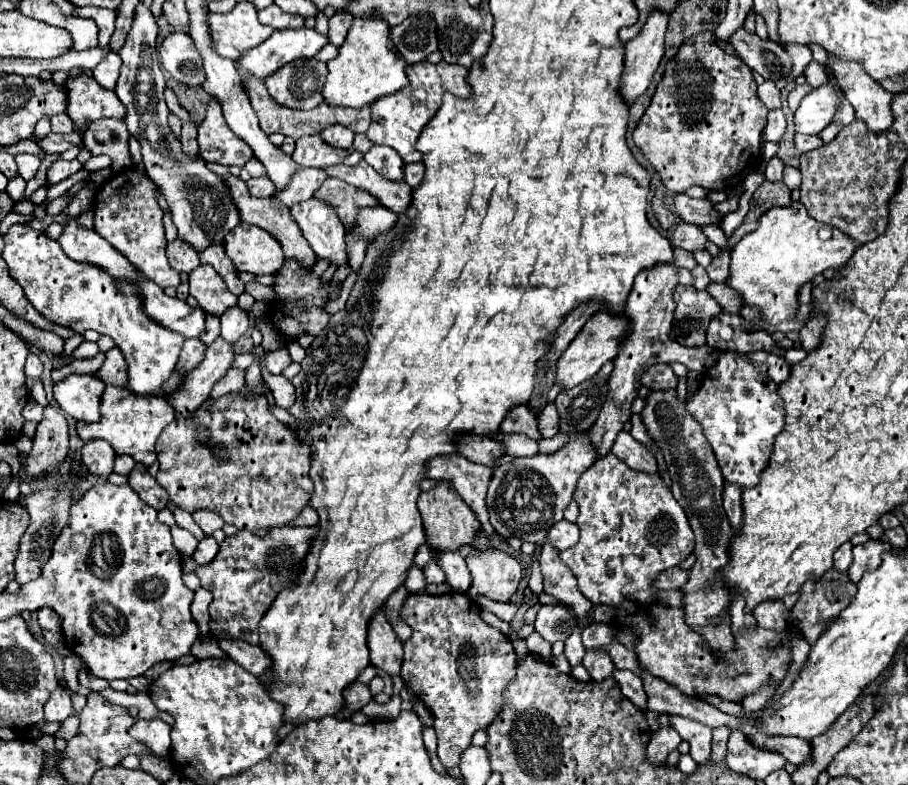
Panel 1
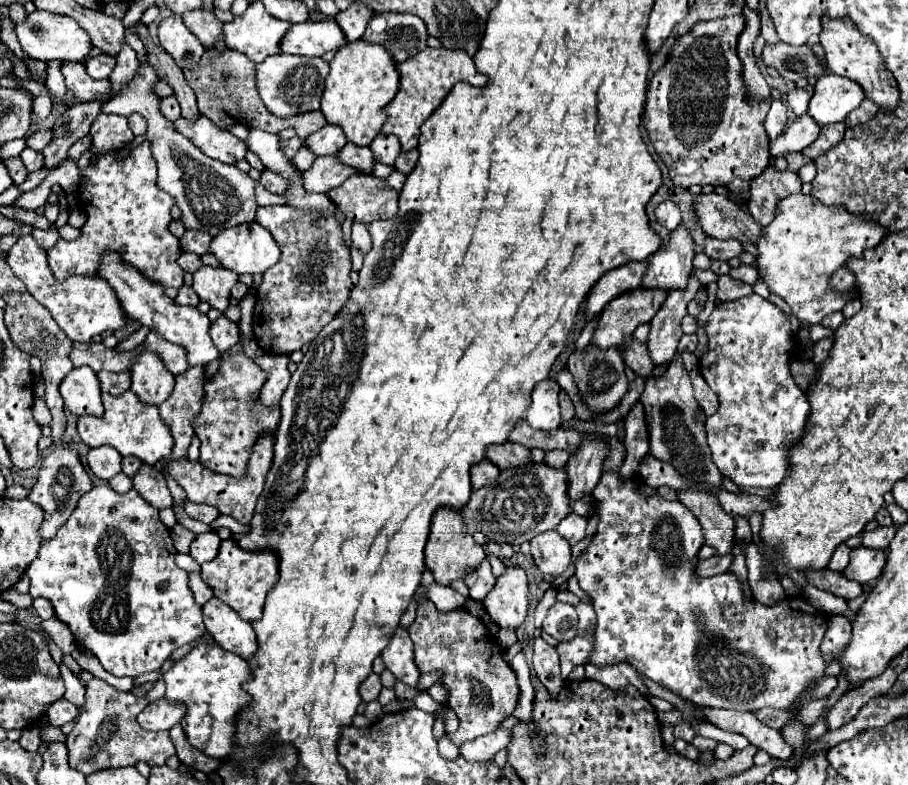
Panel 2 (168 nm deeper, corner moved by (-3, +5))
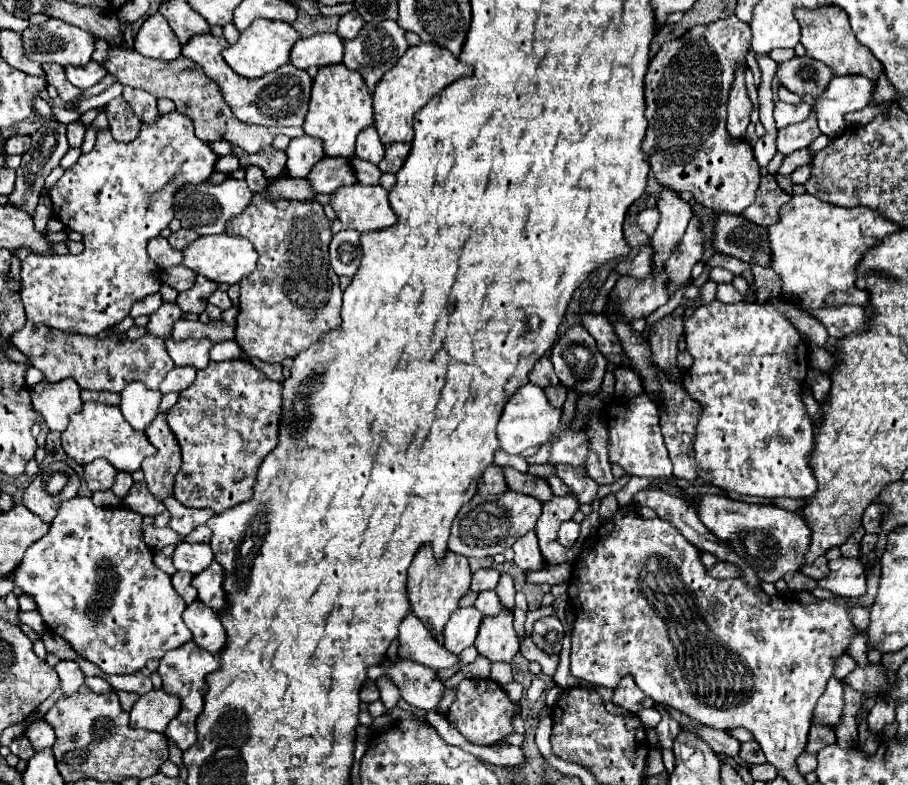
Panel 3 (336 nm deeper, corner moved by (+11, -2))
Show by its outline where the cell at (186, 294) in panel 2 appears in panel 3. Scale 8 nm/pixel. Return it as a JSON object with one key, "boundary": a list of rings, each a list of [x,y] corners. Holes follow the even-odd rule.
{"boundary":[[[164,302],[164,304],[160,306],[160,310],[150,316],[150,322],[148,322],[146,330],[148,330],[148,334],[154,334],[154,336],[166,340],[166,336],[170,336],[172,324],[174,324],[178,318],[182,318],[182,310],[178,308],[178,304],[168,304],[168,302]]]}

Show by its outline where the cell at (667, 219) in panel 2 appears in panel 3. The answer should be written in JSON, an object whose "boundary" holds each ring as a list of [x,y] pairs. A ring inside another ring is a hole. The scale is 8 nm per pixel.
{"boundary":[[[658,208],[642,210],[636,222],[638,222],[640,230],[644,230],[648,236],[652,236],[654,230],[656,230],[656,226],[658,226],[658,222],[660,222],[660,212],[658,212]]]}

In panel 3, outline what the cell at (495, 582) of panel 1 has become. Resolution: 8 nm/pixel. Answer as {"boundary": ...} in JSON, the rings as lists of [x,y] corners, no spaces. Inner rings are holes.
{"boundary":[[[502,610],[496,616],[484,616],[476,636],[476,648],[490,662],[510,662],[520,648],[520,640],[512,628],[512,610]]]}

